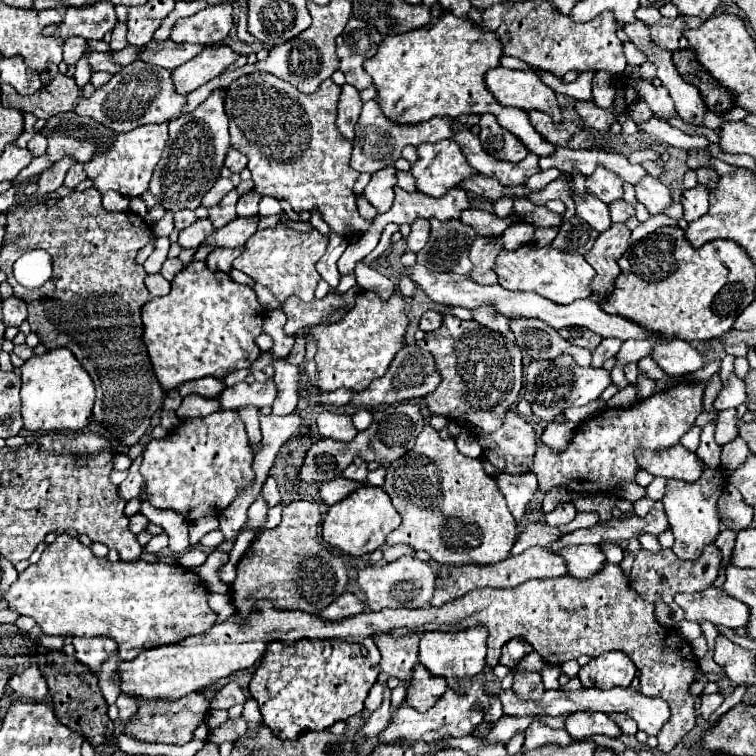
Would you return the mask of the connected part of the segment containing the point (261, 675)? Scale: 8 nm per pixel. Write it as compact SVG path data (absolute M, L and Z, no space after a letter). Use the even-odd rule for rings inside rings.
M368 636L358 644L346 644L342 640L300 640L298 644L268 644L258 670L250 682L250 694L258 702L264 724L274 736L294 740L310 730L326 730L334 722L348 720L362 712L364 700L380 674L381 654L374 644L374 637Z

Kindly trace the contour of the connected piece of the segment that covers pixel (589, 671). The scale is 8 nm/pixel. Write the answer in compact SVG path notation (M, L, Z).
M606 652L598 658L592 658L586 666L580 668L578 678L584 688L608 690L614 686L626 688L636 676L634 662L624 652Z

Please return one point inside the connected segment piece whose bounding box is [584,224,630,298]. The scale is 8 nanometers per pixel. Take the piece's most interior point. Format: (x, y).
(610, 244)

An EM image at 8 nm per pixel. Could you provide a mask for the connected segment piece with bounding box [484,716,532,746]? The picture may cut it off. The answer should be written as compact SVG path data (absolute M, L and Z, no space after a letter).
M502 716L484 738L484 744L508 744L510 738L524 732L532 724L532 718L516 718L516 716Z

